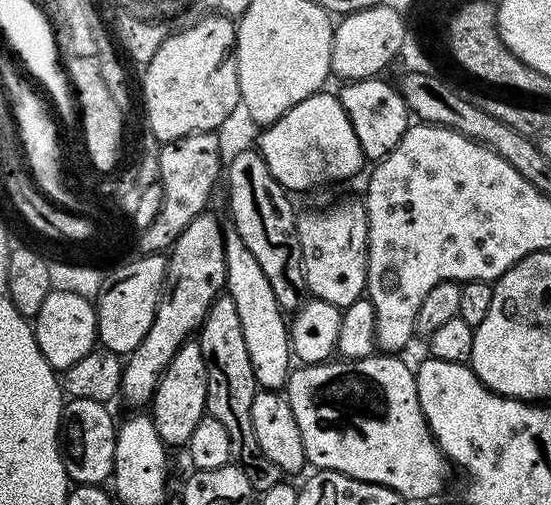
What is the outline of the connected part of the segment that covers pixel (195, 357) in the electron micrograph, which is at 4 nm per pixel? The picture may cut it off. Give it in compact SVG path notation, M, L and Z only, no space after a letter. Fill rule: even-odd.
M185 340L163 371L151 401L151 417L155 424L155 432L159 432L166 447L184 447L191 440L191 432L195 432L199 420L206 417L206 400L207 368L203 364L201 343L197 340Z

